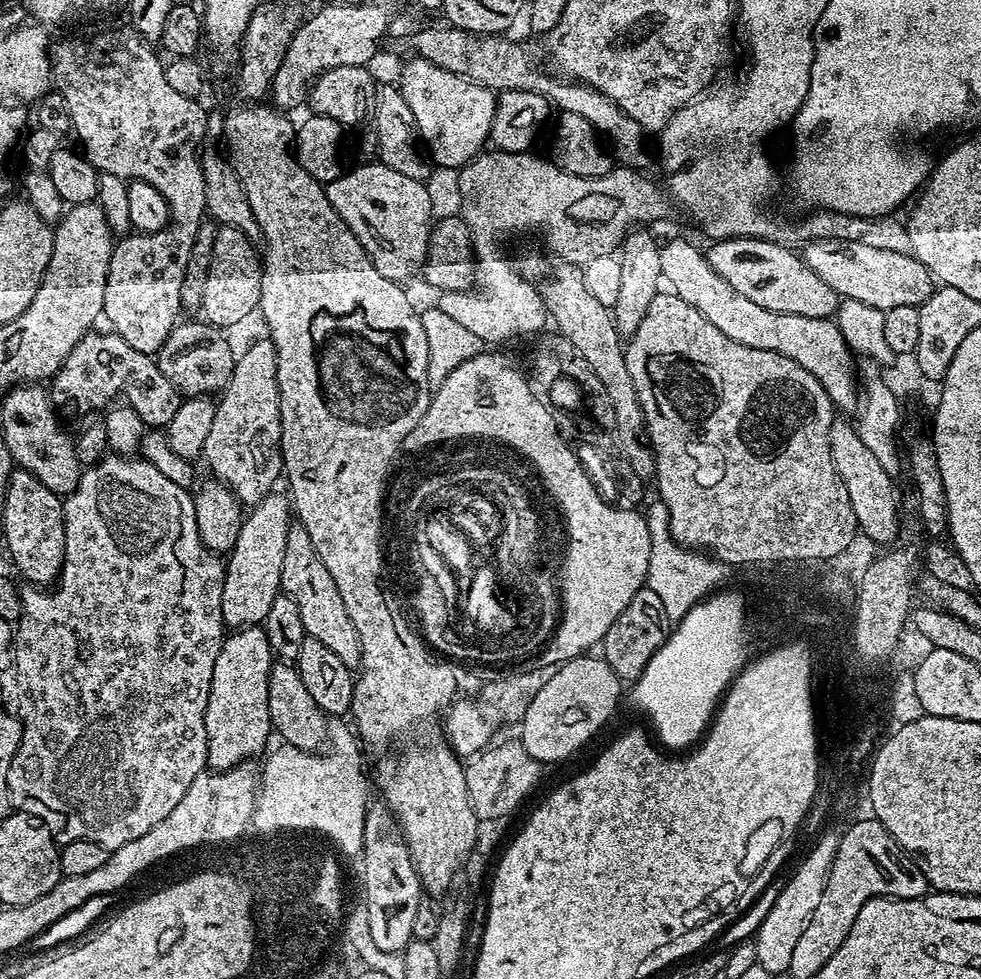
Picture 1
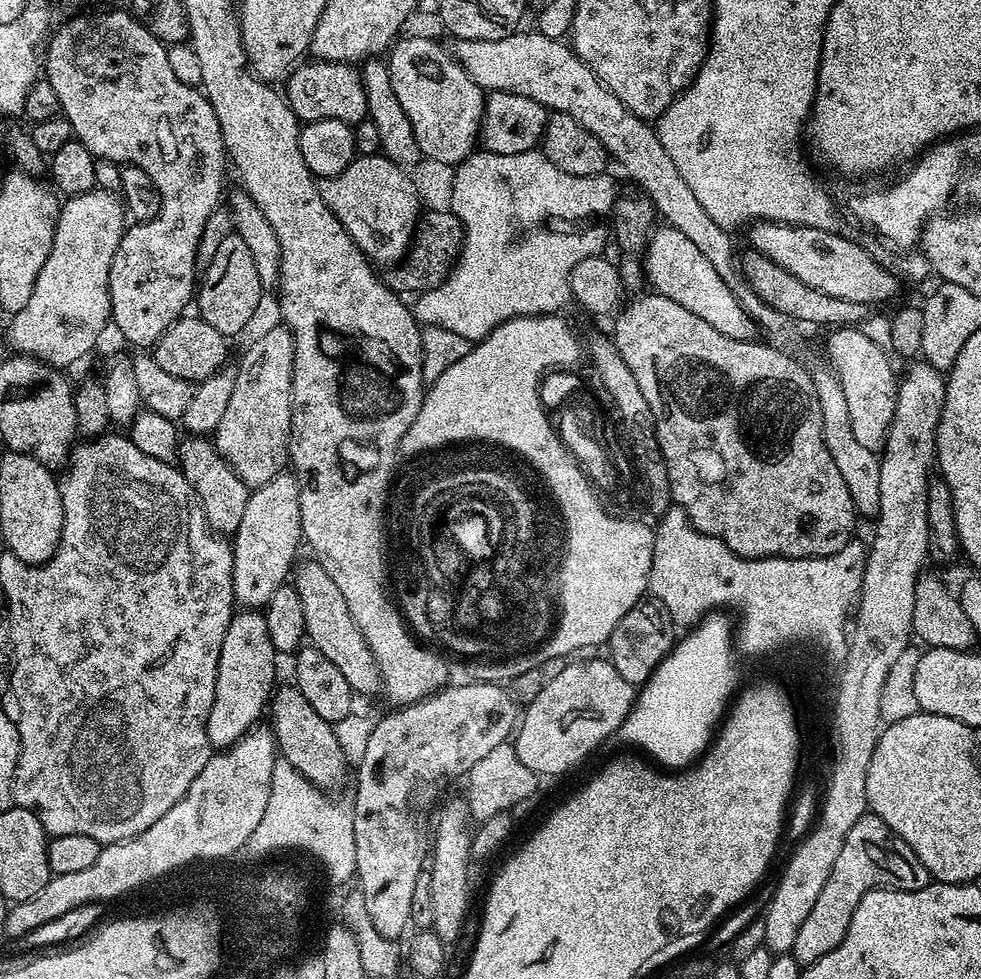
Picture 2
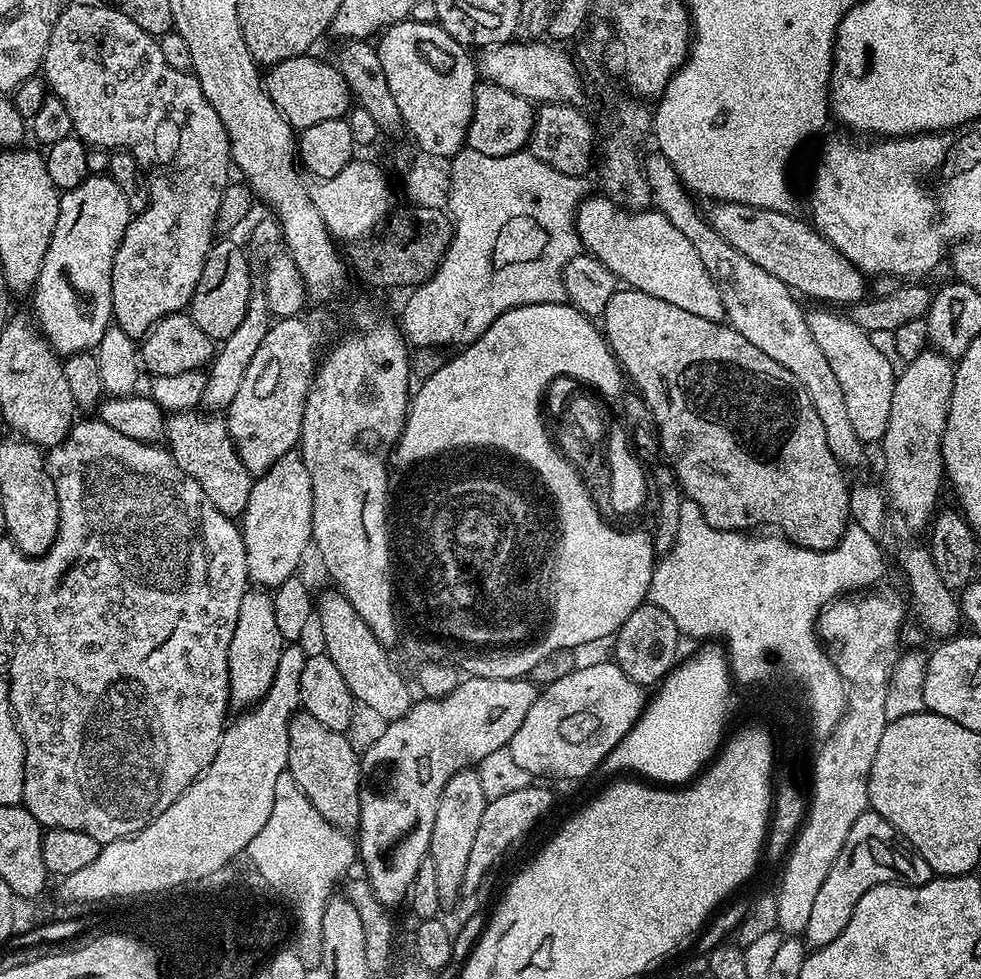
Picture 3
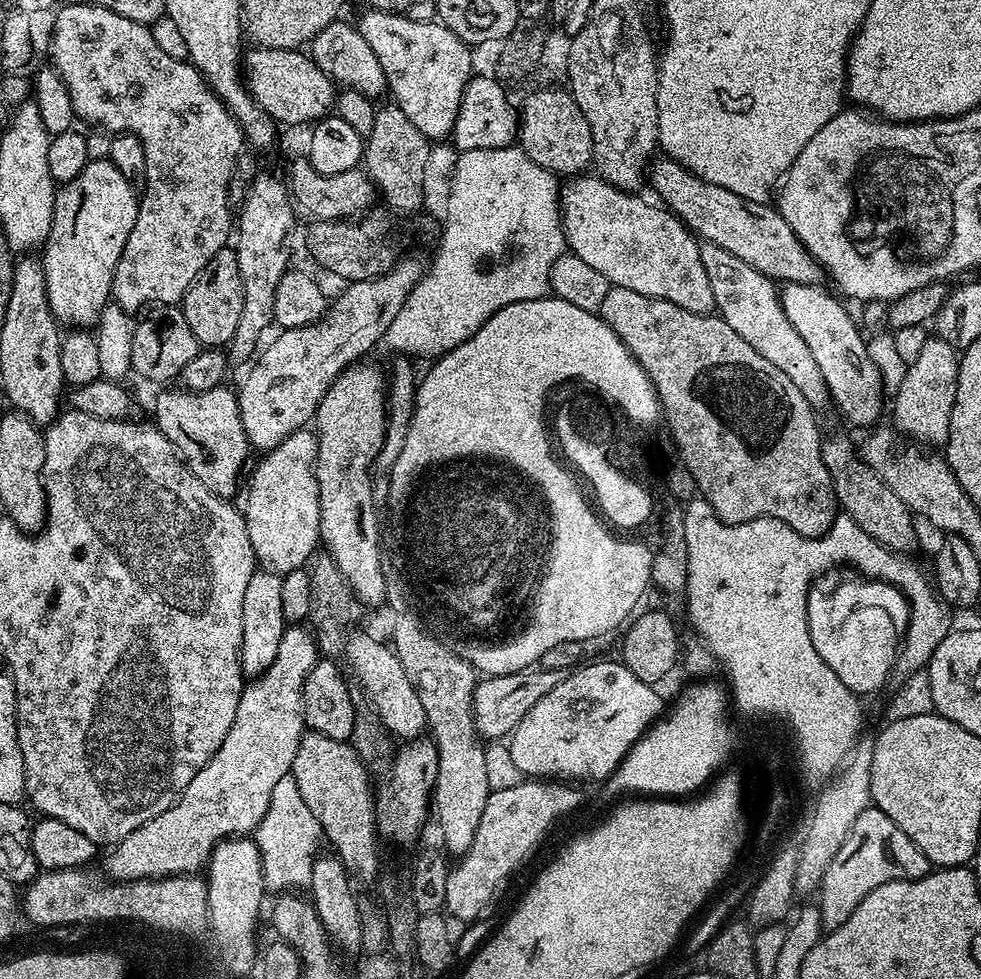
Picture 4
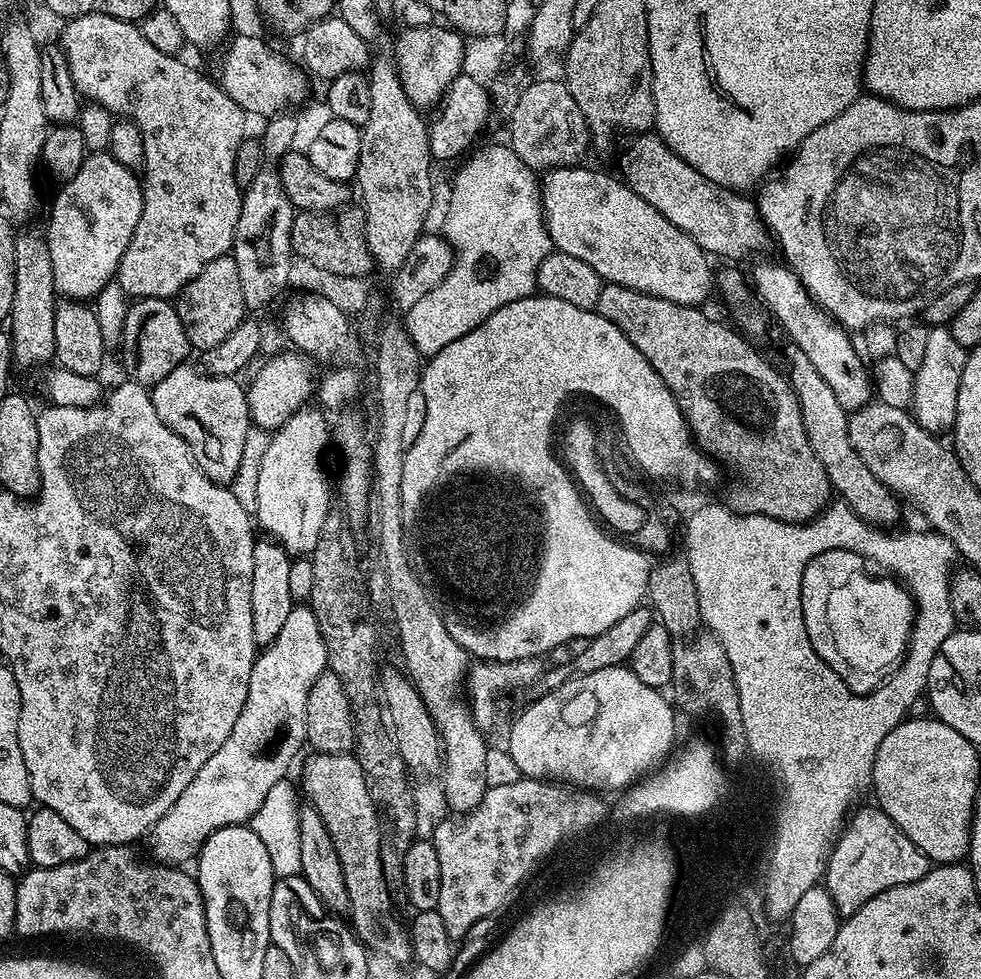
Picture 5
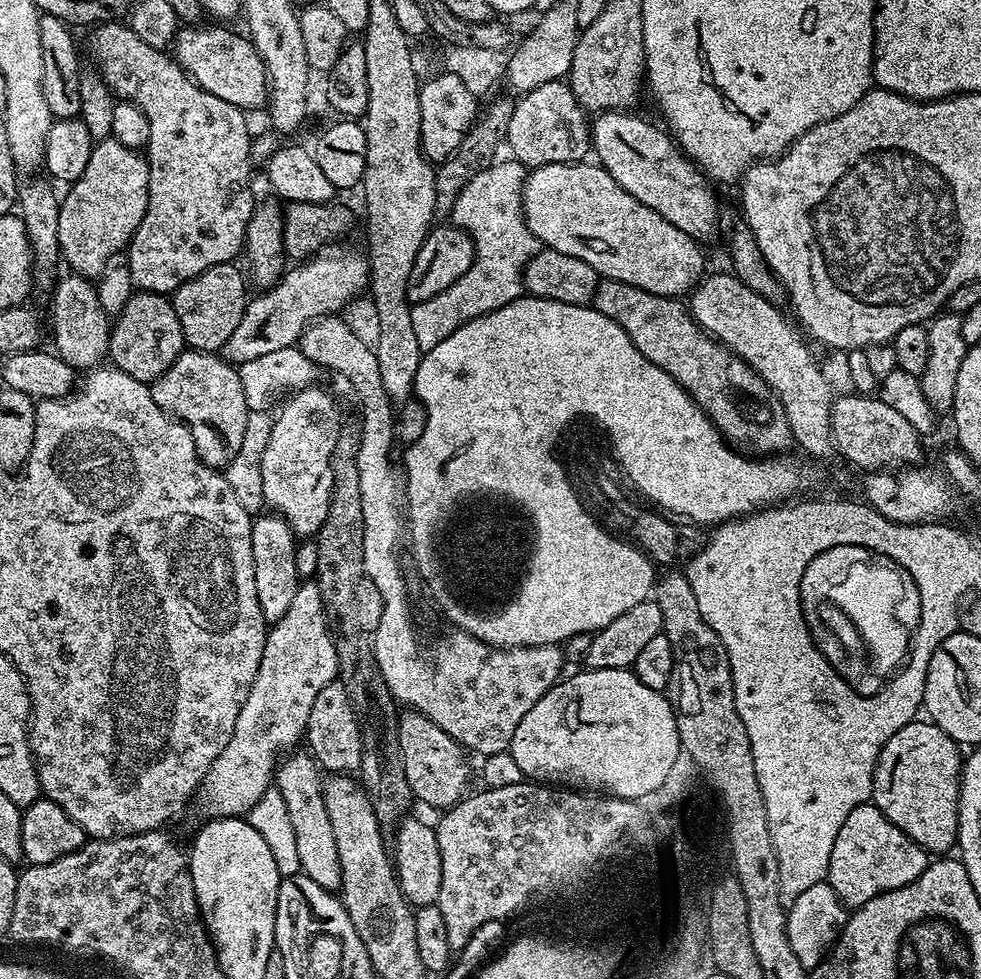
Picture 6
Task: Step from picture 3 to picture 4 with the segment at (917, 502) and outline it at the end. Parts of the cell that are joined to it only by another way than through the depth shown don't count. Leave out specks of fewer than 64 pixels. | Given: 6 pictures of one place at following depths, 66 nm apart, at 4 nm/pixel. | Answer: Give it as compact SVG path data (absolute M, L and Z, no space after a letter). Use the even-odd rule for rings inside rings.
M930 336L922 346L917 361L909 365L906 378L892 398L892 422L903 437L924 446L947 443L950 414L953 413L954 399L957 397L959 357L957 349L937 336Z

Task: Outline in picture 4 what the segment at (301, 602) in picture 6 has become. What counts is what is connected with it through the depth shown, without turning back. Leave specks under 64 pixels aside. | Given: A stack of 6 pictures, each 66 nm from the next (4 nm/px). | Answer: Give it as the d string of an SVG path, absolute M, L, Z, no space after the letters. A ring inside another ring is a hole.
M285 627L282 642L278 642L278 654L274 654L274 662L270 662L270 666L245 687L226 738L208 763L196 771L195 778L185 786L176 803L162 815L152 817L148 823L133 830L111 849L113 852L108 860L108 872L113 881L135 882L145 878L167 878L177 874L195 873L205 867L206 861L212 855L212 849L221 838L251 833L260 823L268 809L274 786L278 786L278 778L291 773L300 738L306 732L304 683L317 662L318 649L315 635L305 628Z

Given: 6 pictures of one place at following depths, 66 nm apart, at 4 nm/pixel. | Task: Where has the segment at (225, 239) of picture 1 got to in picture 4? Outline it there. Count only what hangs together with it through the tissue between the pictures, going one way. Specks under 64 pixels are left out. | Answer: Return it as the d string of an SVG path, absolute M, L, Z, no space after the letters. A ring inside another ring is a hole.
M225 246L221 252L214 254L210 262L196 275L196 281L186 290L182 301L182 311L190 334L204 348L220 348L232 343L234 330L238 330L238 318L242 318L242 274L238 272L238 258L231 247Z

